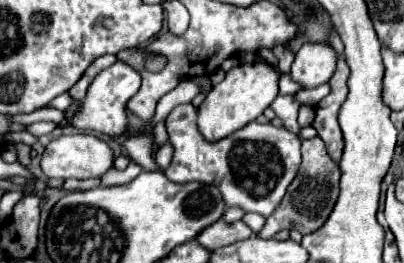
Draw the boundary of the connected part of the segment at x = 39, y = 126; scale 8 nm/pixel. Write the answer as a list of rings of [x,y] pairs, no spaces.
[[[44,121],[44,123],[36,123],[36,125],[28,125],[28,131],[34,133],[36,137],[42,137],[42,135],[52,133],[56,127],[58,127],[58,123],[52,123],[52,121],[46,123],[46,121]]]

